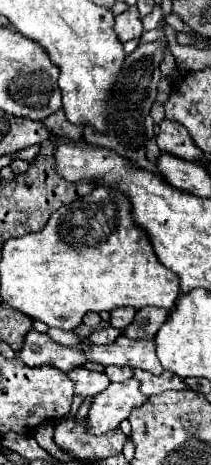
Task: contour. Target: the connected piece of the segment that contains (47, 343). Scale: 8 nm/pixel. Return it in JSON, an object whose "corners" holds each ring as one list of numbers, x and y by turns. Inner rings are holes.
{"corners":[[35,330,25,334,17,356,23,360,23,364,31,368,49,364,49,366,59,368,61,372,69,372,87,362,87,358,77,348,59,346,47,334,39,334]]}

